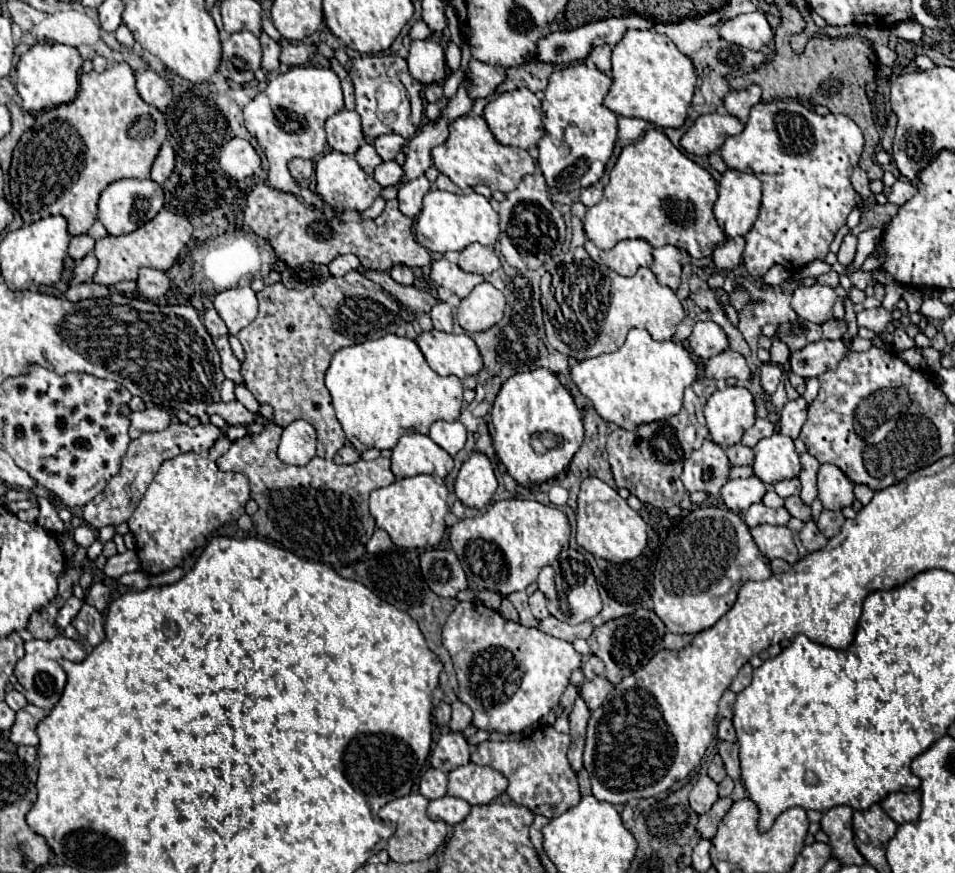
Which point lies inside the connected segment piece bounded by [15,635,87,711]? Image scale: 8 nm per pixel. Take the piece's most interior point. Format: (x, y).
(43, 680)

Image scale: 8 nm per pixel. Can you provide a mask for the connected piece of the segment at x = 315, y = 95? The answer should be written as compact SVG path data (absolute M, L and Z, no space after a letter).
M291 67L287 73L271 77L269 85L243 109L249 133L257 139L269 161L269 183L279 191L300 195L305 203L321 209L327 219L333 219L334 210L323 208L324 203L315 192L295 183L289 175L287 163L295 157L317 159L327 145L325 121L341 109L343 91L339 77L331 69L321 67Z

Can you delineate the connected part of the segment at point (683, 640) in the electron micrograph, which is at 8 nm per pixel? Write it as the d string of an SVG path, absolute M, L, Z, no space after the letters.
M667 633L665 635L665 649L683 649L685 645L691 643L691 635L675 635L675 633Z

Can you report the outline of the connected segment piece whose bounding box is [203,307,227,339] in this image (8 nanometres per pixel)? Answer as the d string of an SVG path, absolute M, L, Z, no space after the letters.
M213 307L205 311L203 323L205 323L205 327L213 339L217 339L219 335L227 335L227 327L225 327L225 323L221 323L221 317L217 315L217 311L213 311Z

